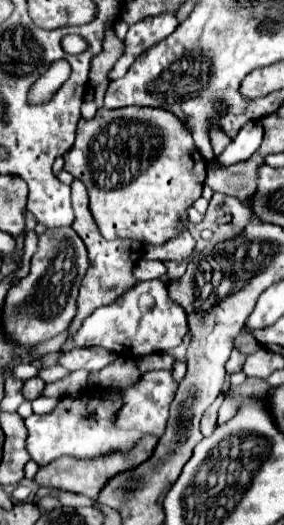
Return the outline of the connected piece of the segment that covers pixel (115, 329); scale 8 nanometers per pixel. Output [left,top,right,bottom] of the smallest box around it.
[62,280,188,358]

